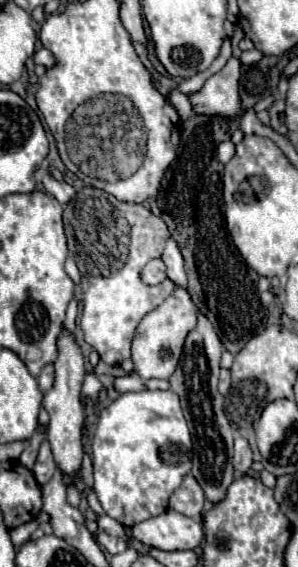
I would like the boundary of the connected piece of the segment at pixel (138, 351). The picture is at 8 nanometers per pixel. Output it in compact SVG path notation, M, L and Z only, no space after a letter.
M177 285L175 291L159 307L147 313L137 327L137 333L133 339L133 355L131 355L135 363L135 371L143 379L149 379L149 377L169 379L181 357L185 337L189 335L189 331L193 331L193 325L197 325L197 307L193 305L187 289Z

